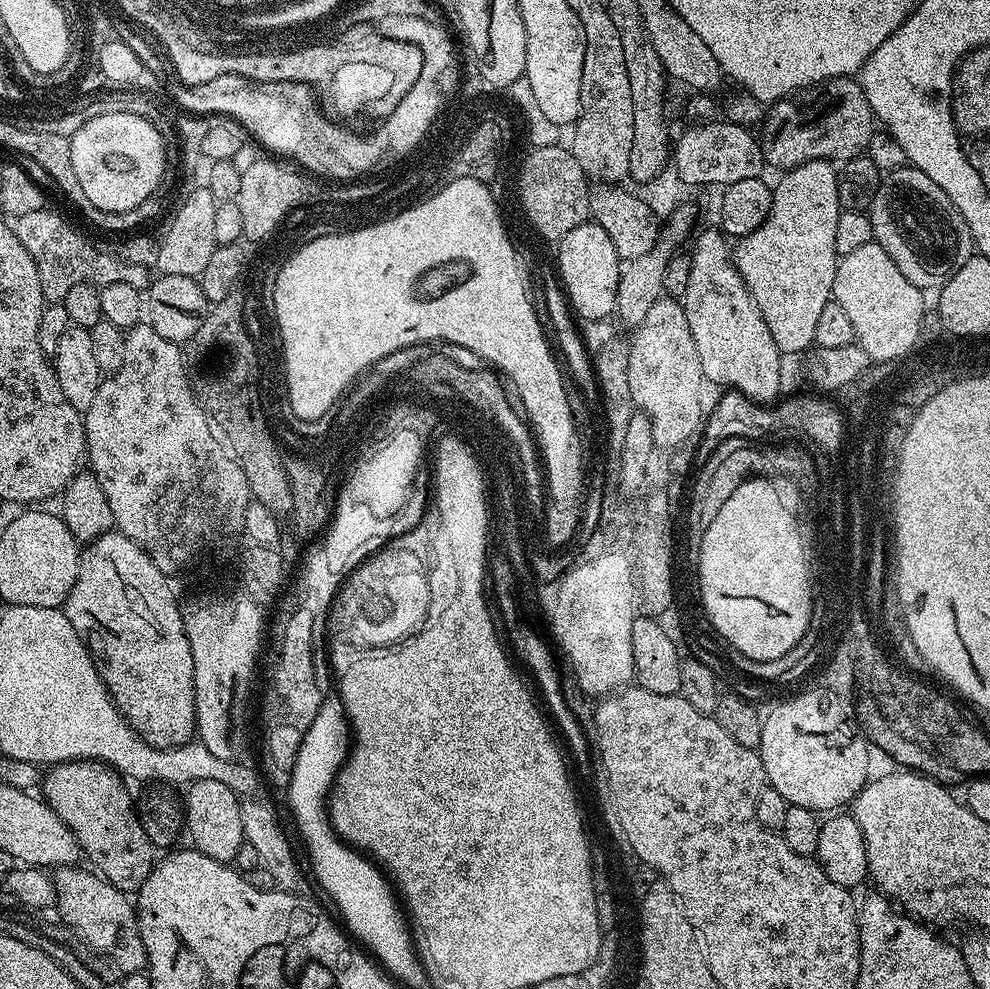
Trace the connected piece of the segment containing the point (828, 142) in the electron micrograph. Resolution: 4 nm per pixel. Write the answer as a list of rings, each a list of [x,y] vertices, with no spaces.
[[[843,76],[815,88],[805,88],[789,99],[776,101],[767,109],[763,128],[765,165],[772,167],[773,164],[779,170],[787,170],[811,160],[843,162],[865,155],[874,131],[874,117],[859,79]]]

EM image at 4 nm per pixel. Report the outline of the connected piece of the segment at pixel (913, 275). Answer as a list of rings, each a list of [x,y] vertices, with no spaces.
[[[905,166],[883,173],[878,194],[874,194],[874,202],[867,213],[872,219],[875,243],[880,244],[882,250],[890,254],[890,258],[894,258],[894,266],[898,266],[902,275],[921,290],[943,288],[944,283],[956,273],[956,269],[961,268],[974,254],[972,235],[970,226],[966,226],[966,218],[958,214],[954,202],[946,198],[945,192],[939,186],[934,186],[934,182],[930,182],[930,178],[926,178],[926,174],[922,174],[922,170],[917,168]]]

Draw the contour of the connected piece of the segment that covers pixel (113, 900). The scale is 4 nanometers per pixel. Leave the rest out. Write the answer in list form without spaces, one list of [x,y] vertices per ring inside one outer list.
[[[69,866],[55,869],[54,881],[56,885],[55,911],[60,911],[60,916],[97,952],[105,956],[116,968],[121,968],[121,973],[144,972],[148,966],[146,946],[142,946],[140,927],[136,921],[136,910],[129,893],[120,892],[110,881],[105,880],[95,871],[87,872],[84,866]]]

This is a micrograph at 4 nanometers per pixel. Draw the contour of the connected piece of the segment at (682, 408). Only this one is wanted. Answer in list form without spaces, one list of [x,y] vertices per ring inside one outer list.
[[[661,298],[656,300],[650,310],[646,313],[646,318],[642,318],[642,322],[631,333],[632,344],[627,345],[628,349],[628,377],[630,378],[630,394],[632,395],[633,405],[646,418],[649,419],[650,426],[653,427],[653,442],[655,447],[661,448],[662,446],[678,446],[679,444],[687,444],[693,439],[691,437],[699,428],[703,429],[708,422],[708,415],[714,410],[716,403],[720,401],[720,393],[722,391],[721,385],[715,384],[710,379],[706,378],[702,372],[702,365],[699,362],[697,347],[694,346],[694,337],[690,334],[690,325],[686,320],[684,313],[684,305],[679,299],[676,298]]]

